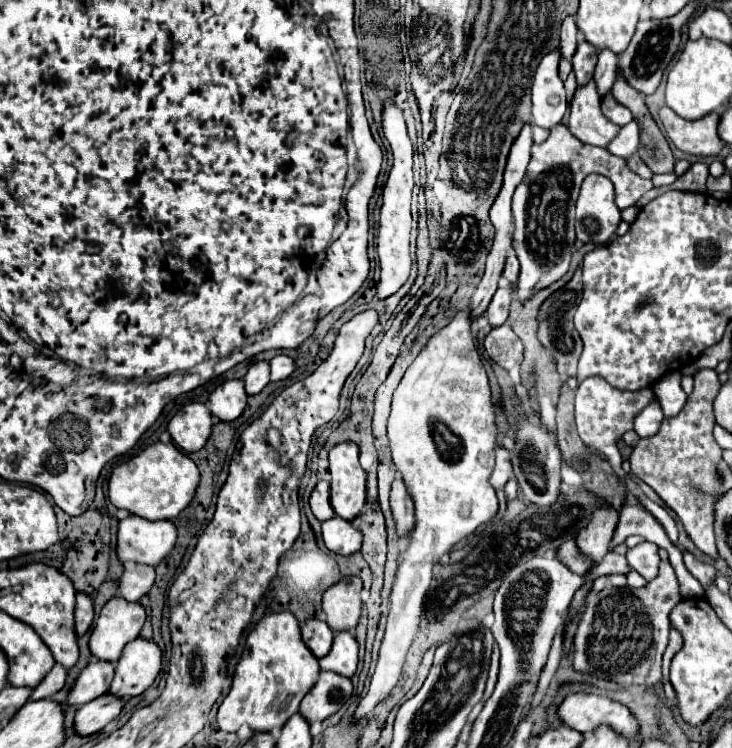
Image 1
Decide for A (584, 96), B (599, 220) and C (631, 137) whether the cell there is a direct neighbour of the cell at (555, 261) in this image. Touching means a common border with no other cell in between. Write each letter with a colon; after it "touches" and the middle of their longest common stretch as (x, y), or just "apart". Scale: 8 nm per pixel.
A: touches (581, 141)
B: touches (578, 196)
C: touches (614, 154)

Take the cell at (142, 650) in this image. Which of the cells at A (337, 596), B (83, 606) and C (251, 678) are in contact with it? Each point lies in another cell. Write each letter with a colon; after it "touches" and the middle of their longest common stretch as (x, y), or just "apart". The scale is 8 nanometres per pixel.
A: apart
B: apart
C: apart

